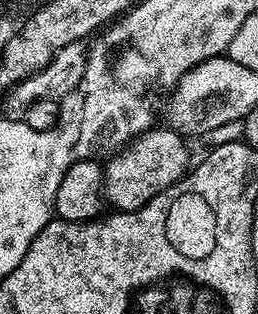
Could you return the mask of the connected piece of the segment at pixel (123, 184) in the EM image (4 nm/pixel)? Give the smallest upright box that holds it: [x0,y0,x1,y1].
[103,125,190,211]

